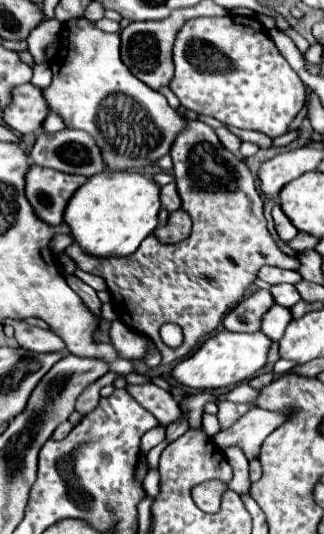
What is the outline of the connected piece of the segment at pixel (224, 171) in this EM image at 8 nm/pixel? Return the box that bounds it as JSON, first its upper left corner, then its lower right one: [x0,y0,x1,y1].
[65,121,301,363]

